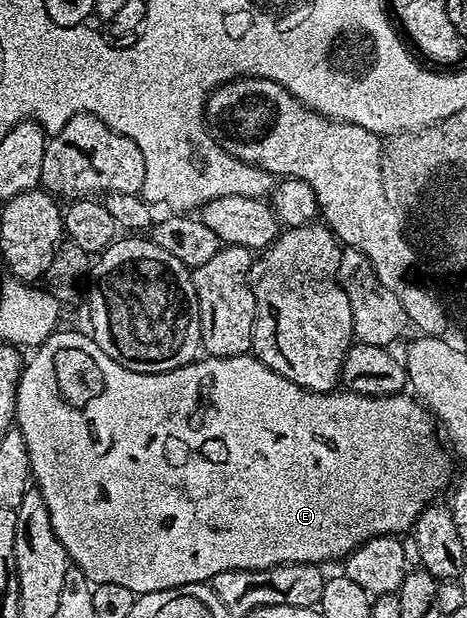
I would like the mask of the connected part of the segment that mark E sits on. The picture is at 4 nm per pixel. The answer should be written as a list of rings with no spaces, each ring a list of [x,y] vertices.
[[[55,330],[41,345],[33,349],[34,357],[25,361],[22,369],[22,377],[18,379],[18,407],[16,409],[16,428],[22,433],[26,449],[30,455],[30,470],[36,487],[45,498],[48,512],[52,518],[52,526],[60,538],[60,542],[66,547],[66,554],[77,568],[83,572],[87,580],[95,585],[115,584],[124,586],[132,590],[135,594],[144,592],[155,592],[156,590],[168,590],[169,588],[179,588],[185,584],[204,584],[213,581],[216,574],[224,574],[224,570],[264,570],[274,568],[278,564],[317,564],[325,565],[325,560],[338,560],[350,555],[358,545],[366,540],[371,540],[374,536],[389,536],[391,534],[409,533],[417,522],[418,516],[425,510],[427,504],[435,499],[437,492],[442,492],[451,483],[450,480],[450,456],[451,453],[444,447],[439,433],[436,431],[436,421],[429,411],[413,395],[399,394],[396,396],[362,396],[359,392],[349,390],[335,390],[332,392],[313,392],[307,388],[296,386],[288,382],[276,370],[264,366],[257,356],[247,354],[244,356],[206,356],[192,361],[190,364],[180,366],[176,370],[167,372],[137,372],[131,368],[125,368],[123,364],[118,364],[95,342],[93,335],[82,332],[62,332]]]

